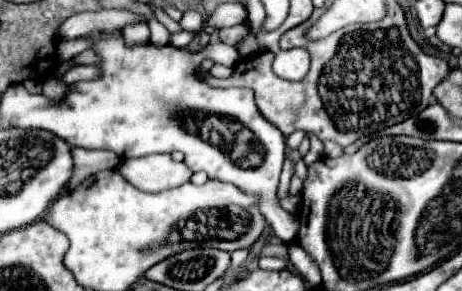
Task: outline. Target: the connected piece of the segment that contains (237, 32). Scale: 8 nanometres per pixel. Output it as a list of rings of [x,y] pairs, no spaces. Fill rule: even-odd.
[[[244,25],[222,27],[222,29],[218,29],[218,35],[220,35],[220,41],[222,41],[222,43],[228,43],[228,45],[236,47],[236,45],[246,37],[246,27],[244,27]]]

